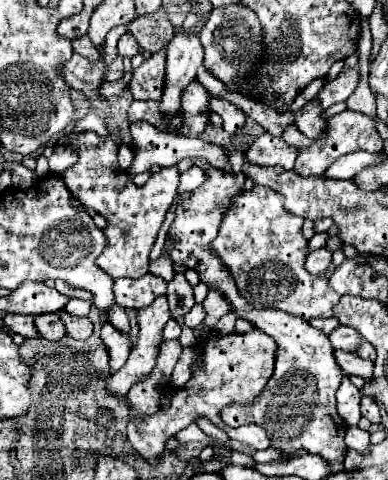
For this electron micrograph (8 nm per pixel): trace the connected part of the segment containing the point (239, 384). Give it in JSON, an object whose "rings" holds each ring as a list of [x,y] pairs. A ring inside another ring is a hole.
{"rings":[[[210,330],[200,342],[198,342],[198,352],[200,352],[200,368],[192,372],[190,380],[182,388],[170,388],[170,408],[158,410],[152,416],[144,416],[138,424],[134,414],[128,416],[128,440],[136,448],[136,452],[142,458],[156,460],[158,452],[164,450],[166,438],[174,436],[176,432],[184,430],[188,424],[196,422],[198,418],[206,418],[218,428],[226,430],[230,438],[240,440],[254,450],[266,450],[270,446],[270,438],[266,430],[258,424],[246,424],[240,428],[230,428],[222,422],[220,412],[228,404],[248,404],[258,398],[258,394],[264,390],[266,382],[274,374],[274,364],[276,364],[276,342],[268,336],[262,334],[260,330],[252,330],[246,334],[220,334],[216,330]]]}

